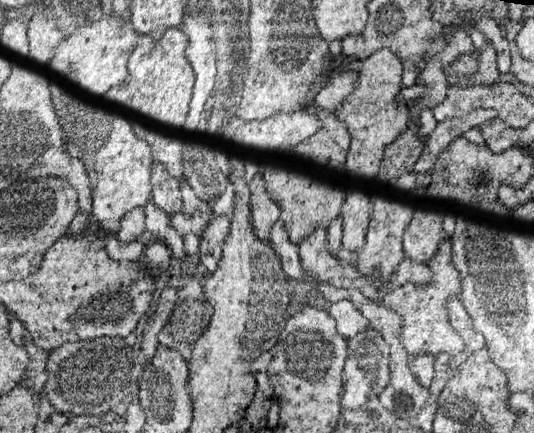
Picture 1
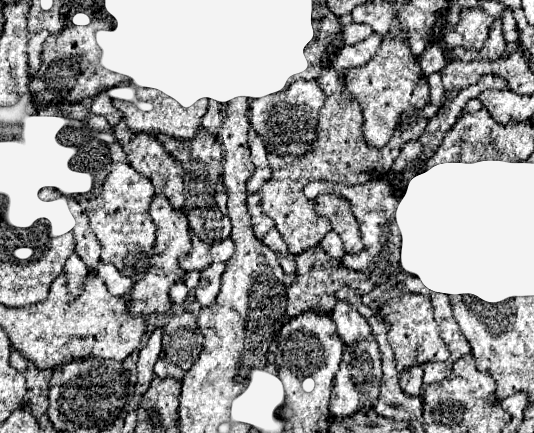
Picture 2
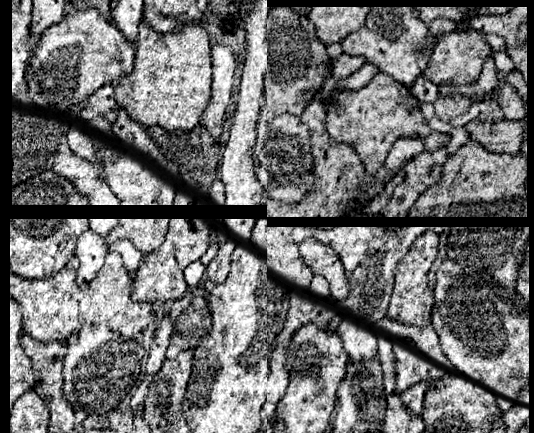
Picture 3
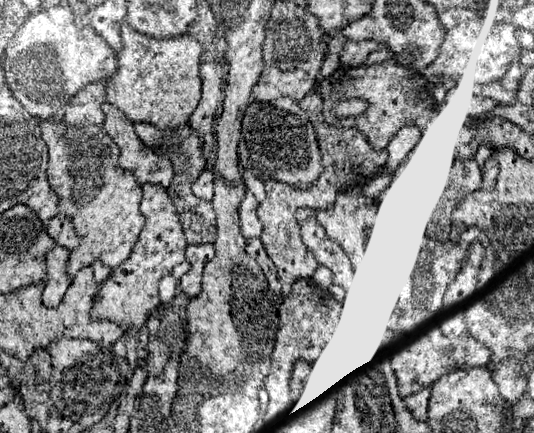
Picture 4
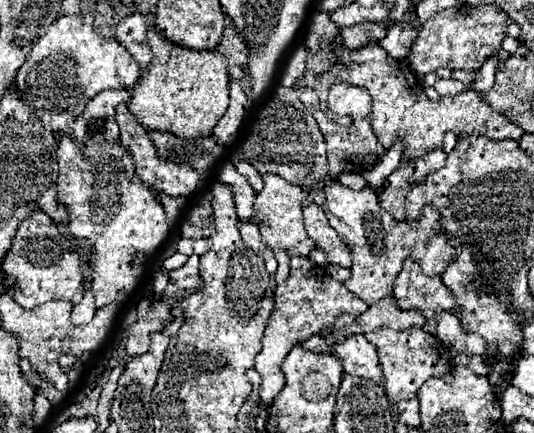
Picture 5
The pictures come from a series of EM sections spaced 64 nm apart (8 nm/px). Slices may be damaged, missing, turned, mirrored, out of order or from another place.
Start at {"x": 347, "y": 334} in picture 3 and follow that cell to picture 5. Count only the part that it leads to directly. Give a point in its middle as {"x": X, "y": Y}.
{"x": 360, "y": 358}

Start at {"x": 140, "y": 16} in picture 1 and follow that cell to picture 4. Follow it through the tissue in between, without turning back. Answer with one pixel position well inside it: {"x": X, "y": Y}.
{"x": 163, "y": 5}

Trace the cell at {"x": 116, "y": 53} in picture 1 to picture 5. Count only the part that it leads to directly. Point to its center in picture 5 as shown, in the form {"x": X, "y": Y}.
{"x": 71, "y": 63}

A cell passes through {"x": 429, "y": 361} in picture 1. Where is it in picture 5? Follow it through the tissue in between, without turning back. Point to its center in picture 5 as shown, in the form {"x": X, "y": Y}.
{"x": 409, "y": 414}

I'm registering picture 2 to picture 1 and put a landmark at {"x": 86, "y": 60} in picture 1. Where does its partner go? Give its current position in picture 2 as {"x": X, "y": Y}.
{"x": 89, "y": 52}

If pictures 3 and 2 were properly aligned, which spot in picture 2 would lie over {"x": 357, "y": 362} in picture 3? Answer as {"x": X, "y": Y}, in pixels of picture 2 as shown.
{"x": 353, "y": 354}

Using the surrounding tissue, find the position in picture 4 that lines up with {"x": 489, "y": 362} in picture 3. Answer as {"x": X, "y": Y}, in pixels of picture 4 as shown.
{"x": 510, "y": 339}

